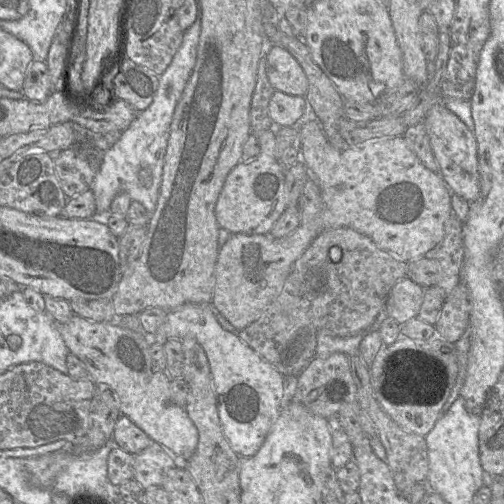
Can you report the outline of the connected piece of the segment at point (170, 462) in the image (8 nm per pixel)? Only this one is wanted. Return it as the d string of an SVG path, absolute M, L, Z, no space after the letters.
M153 442L134 455L134 479L146 490L162 486L166 473L178 465L178 459L170 449Z

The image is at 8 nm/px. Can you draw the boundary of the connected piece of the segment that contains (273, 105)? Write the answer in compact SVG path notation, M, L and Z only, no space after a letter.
M275 90L270 98L268 109L275 126L298 127L306 113L306 101L303 96L289 95Z

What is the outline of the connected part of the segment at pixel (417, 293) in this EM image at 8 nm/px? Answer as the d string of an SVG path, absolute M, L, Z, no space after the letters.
M408 277L398 280L386 299L384 309L389 317L403 324L418 316L423 302L424 290Z

